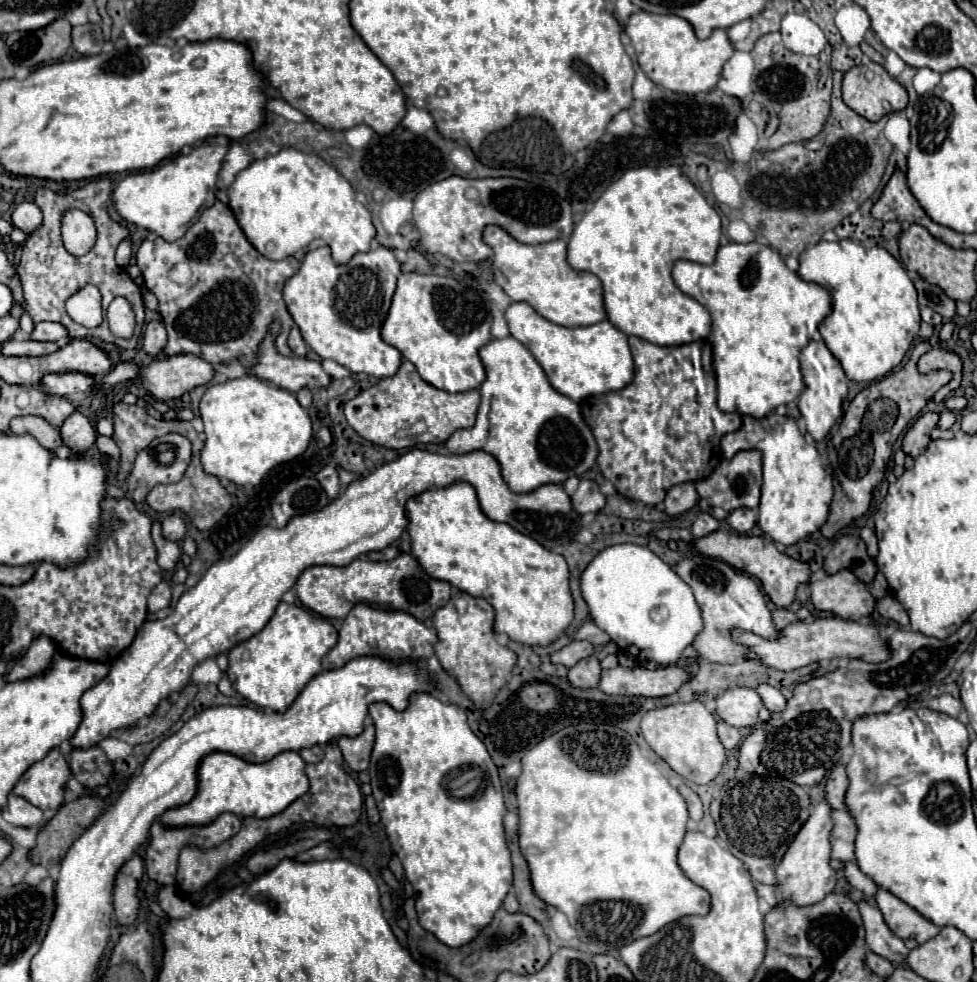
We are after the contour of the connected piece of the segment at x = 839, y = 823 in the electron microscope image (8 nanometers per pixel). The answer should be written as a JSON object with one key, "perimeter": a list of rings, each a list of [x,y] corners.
{"perimeter":[[[832,810],[834,828],[830,832],[832,858],[836,860],[854,860],[854,836],[856,824],[846,810]]]}

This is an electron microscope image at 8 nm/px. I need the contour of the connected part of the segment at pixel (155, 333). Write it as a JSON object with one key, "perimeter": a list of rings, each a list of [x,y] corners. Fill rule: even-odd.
{"perimeter":[[[150,320],[144,328],[144,350],[154,356],[166,346],[166,328],[160,320]]]}

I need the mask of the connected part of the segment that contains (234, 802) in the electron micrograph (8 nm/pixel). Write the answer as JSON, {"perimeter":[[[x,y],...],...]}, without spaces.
{"perimeter":[[[212,752],[204,756],[198,764],[198,788],[196,796],[182,806],[166,810],[160,820],[166,826],[196,826],[208,824],[222,812],[232,812],[240,816],[268,818],[282,812],[296,798],[304,796],[310,788],[308,776],[304,772],[304,760],[298,752],[280,752],[268,762],[252,764],[228,752]]]}

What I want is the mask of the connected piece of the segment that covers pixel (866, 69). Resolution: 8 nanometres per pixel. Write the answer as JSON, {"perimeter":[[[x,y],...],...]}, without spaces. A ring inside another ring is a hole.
{"perimeter":[[[874,62],[854,66],[850,72],[846,72],[846,76],[842,80],[842,96],[844,96],[844,102],[856,114],[864,116],[870,122],[878,122],[888,112],[902,110],[908,102],[908,94],[904,90],[904,86],[900,86],[892,76],[888,76],[888,72],[882,66],[878,66]]]}

